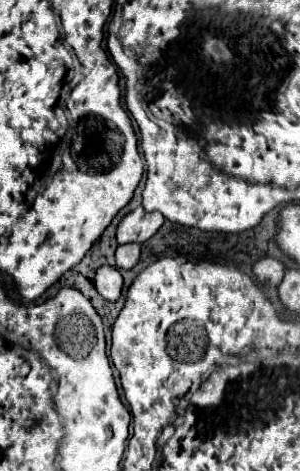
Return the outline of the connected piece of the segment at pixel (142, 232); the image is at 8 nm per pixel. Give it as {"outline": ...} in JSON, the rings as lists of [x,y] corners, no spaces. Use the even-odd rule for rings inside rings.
{"outline":[[[141,205],[127,213],[121,223],[117,225],[117,243],[143,243],[149,237],[157,233],[157,229],[163,225],[163,215],[153,211],[147,213]]]}

